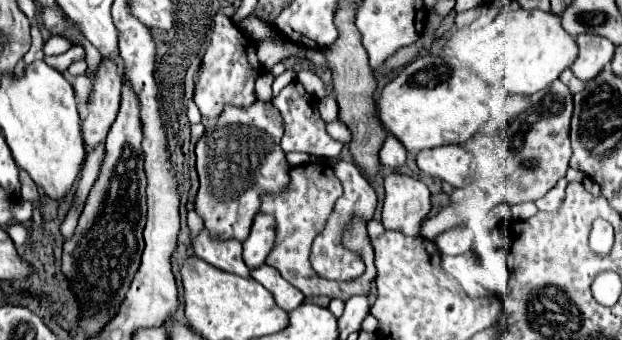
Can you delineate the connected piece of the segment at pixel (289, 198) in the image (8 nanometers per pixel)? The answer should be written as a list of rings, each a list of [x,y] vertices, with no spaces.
[[[310,162],[304,166],[296,166],[290,170],[290,184],[270,196],[262,196],[262,206],[260,212],[272,214],[276,218],[276,242],[272,252],[266,258],[266,264],[276,268],[284,280],[288,280],[292,286],[296,286],[304,296],[328,296],[328,298],[340,298],[346,302],[354,294],[368,296],[370,284],[376,278],[376,268],[374,268],[374,250],[368,238],[368,230],[364,222],[350,222],[344,228],[344,238],[342,244],[344,248],[360,254],[362,262],[366,264],[366,272],[360,276],[360,284],[354,282],[332,282],[314,272],[310,266],[310,246],[318,234],[322,234],[336,200],[342,196],[342,184],[334,176],[334,170],[330,164],[318,164]]]

